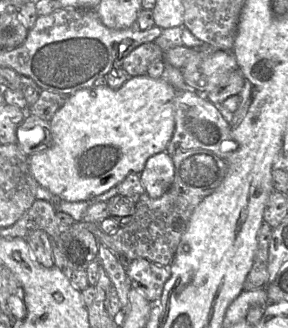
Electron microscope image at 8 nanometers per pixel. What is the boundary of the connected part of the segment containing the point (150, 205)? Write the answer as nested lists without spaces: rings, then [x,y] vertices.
[[[202,148],[176,152],[172,155],[172,160],[175,172],[168,191],[159,198],[152,198],[146,192],[143,193],[135,204],[131,221],[119,224],[115,233],[106,234],[95,223],[79,221],[95,235],[101,245],[114,253],[125,268],[138,258],[157,265],[170,266],[194,210],[221,185],[227,173],[227,162]]]

